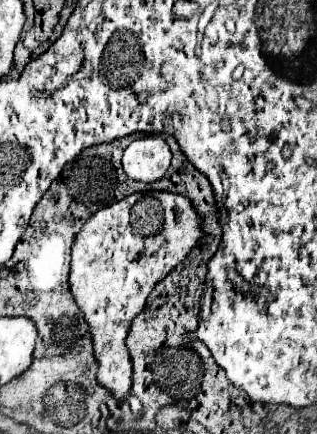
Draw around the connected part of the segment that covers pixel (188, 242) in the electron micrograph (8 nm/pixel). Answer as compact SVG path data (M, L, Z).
M142 191L132 193L100 211L96 211L76 235L72 245L72 267L70 267L70 291L76 305L82 309L84 319L90 325L94 359L98 361L98 383L108 389L118 401L124 401L132 389L132 363L124 337L132 317L146 305L146 297L162 277L166 277L200 241L200 217L192 209L192 203L184 195L168 191Z

